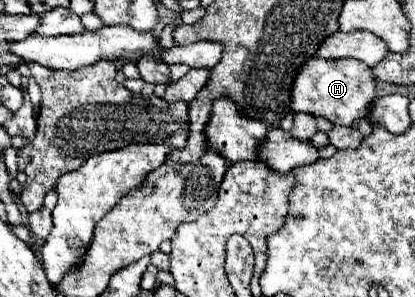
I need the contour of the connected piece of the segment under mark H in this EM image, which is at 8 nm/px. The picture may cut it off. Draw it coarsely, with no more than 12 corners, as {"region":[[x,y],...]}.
{"region":[[311,57],[291,111],[351,125],[375,93],[369,65]]}

